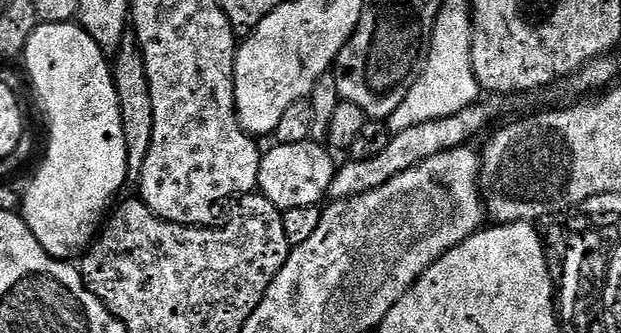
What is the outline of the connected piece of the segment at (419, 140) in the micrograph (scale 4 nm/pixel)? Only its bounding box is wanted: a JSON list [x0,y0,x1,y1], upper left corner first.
[327,98,499,201]

